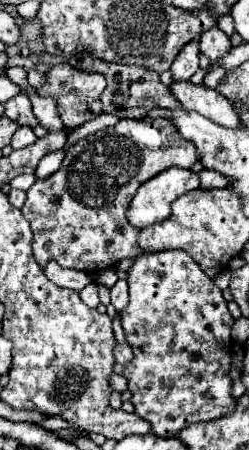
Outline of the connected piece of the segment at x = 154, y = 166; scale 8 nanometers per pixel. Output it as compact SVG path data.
M121 119L117 125L107 127L99 133L93 133L91 137L85 137L83 141L75 143L57 173L53 173L47 179L37 179L35 185L27 191L27 201L21 207L23 217L31 223L33 229L33 253L35 261L41 269L47 267L47 263L53 259L61 267L79 269L85 273L99 273L115 263L115 267L123 259L133 259L141 253L137 245L139 229L129 225L125 211L129 209L129 203L137 189L155 177L157 173L177 165L177 167L191 167L195 161L199 161L199 153L191 141L183 139L175 125L169 119Z

